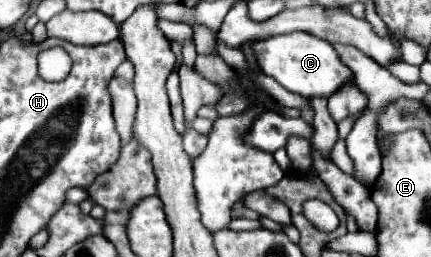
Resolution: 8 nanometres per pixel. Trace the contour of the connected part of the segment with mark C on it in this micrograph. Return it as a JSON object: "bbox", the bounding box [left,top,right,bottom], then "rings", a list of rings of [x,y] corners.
{"bbox":[252,32,352,98],"rings":[[[288,32],[270,36],[266,40],[258,40],[252,44],[258,68],[266,74],[278,80],[286,90],[300,94],[304,98],[312,96],[330,96],[334,94],[344,82],[352,78],[352,70],[342,64],[336,50],[332,46],[308,32]]]}

